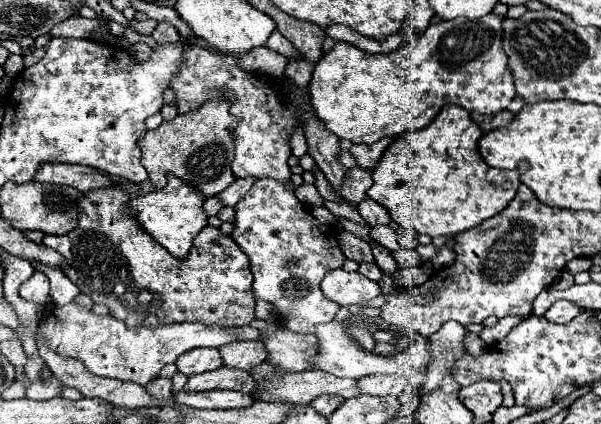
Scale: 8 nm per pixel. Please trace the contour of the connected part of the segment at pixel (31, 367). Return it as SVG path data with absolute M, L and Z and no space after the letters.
M36 354L36 356L28 356L28 362L26 362L24 370L26 370L28 378L32 378L32 380L40 380L40 370L42 370L42 366L44 366L44 360Z

